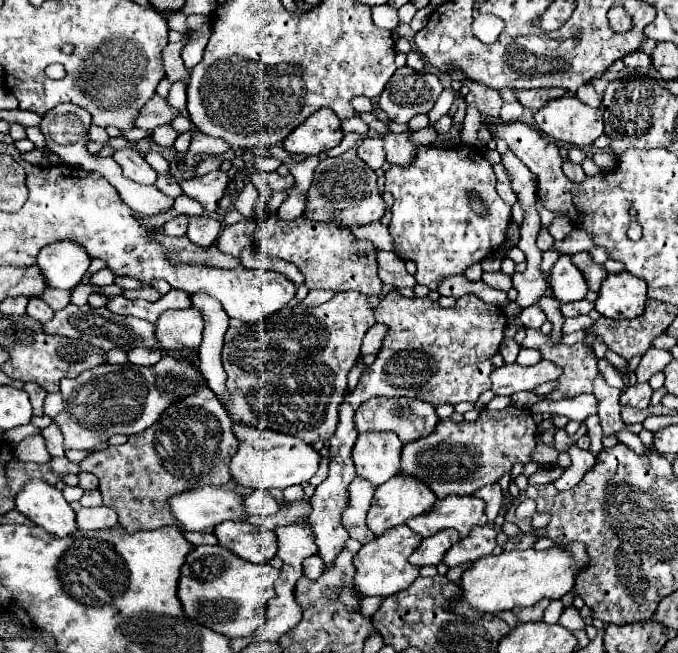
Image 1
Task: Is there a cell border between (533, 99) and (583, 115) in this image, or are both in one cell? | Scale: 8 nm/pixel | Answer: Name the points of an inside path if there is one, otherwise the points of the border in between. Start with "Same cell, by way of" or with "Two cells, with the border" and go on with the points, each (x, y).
Two cells, with the border (534, 113), (543, 108), (543, 106), (547, 106), (551, 100), (570, 96), (571, 94)

